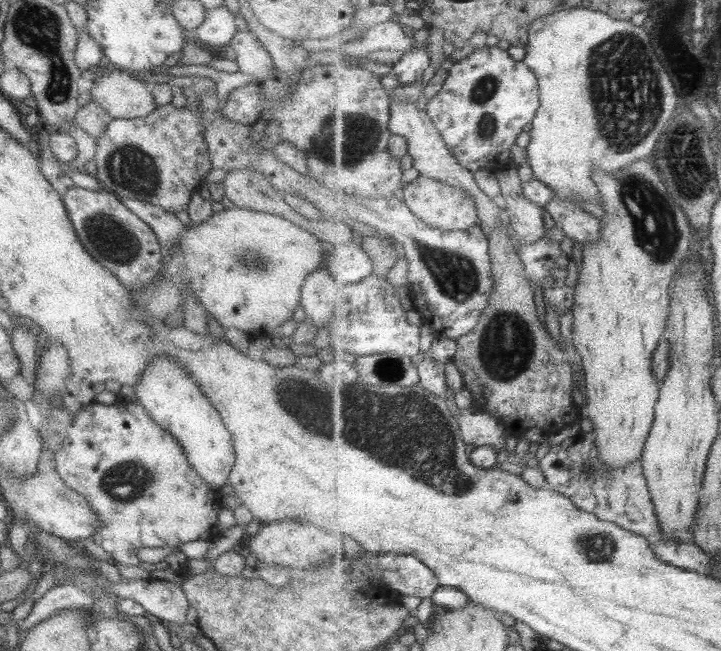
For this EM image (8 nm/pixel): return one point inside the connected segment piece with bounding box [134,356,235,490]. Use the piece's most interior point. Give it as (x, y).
(176, 403)

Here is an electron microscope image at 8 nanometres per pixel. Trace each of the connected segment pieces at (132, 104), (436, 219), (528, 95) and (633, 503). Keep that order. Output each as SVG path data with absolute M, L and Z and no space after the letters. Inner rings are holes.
M109 69L90 88L91 100L114 119L148 116L156 107L151 86L118 69Z
M419 176L403 189L405 202L420 219L429 225L440 227L447 231L466 230L478 225L480 210L478 204L471 198L471 194L460 187L444 182Z
M495 45L477 49L456 62L444 88L427 104L427 111L433 116L445 142L465 168L472 173L486 170L499 174L514 165L512 148L517 145L516 140L520 138L524 128L533 124L541 106L541 80L537 72L524 60L514 60L508 49Z
M592 431L578 434L558 446L552 446L550 452L538 464L544 471L550 488L569 496L581 509L596 513L602 520L615 522L639 535L649 537L652 543L661 540L664 537L662 522L645 475L643 458L630 466L622 466L610 472L600 458L598 438Z

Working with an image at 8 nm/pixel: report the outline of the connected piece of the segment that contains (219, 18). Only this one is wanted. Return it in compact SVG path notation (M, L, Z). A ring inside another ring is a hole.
M226 4L220 5L206 11L204 22L191 34L199 43L206 43L211 50L230 44L232 37L237 31L237 19L226 7Z

